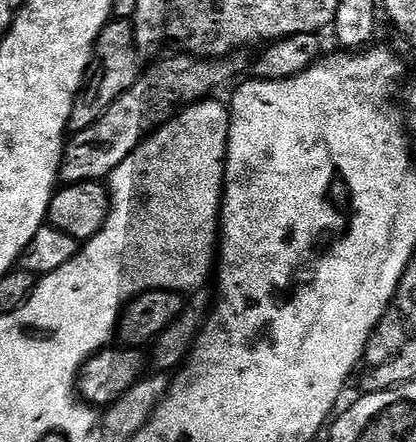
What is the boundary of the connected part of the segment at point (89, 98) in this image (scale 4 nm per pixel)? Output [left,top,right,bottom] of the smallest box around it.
[70,19,140,134]

